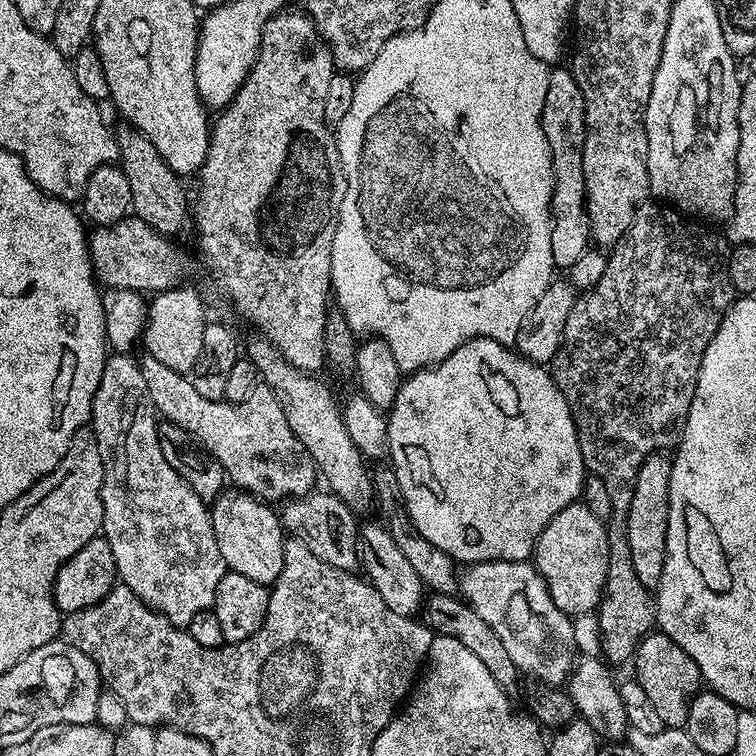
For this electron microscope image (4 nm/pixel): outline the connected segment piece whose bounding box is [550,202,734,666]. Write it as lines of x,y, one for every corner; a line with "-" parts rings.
645,202
641,204
634,214
634,222
630,222
630,230
626,230
624,237
612,245
610,255
607,257
608,265
605,268
605,273
602,274
602,278
599,278
594,287
583,294
577,295
576,304
570,310
570,318
566,318
566,330
564,331
564,340
560,344
560,353
550,361
550,371
554,382
558,386
558,390
562,390
562,398
566,398
566,402
572,411
584,467
591,475
602,478
612,507
612,517
606,522
608,529
606,582
604,583
604,594
600,598
598,609
601,648
599,651
602,653
603,659
612,666
624,664
627,660
629,663
636,655
636,647
644,641
649,632
657,627
656,597
653,589
642,586
638,573
634,570
633,558
630,555
630,538
626,538
626,522
630,510
630,498
634,494
634,486
636,485
636,475
647,456
652,456
656,452
675,449
676,445
679,444
680,436
684,432
684,423
690,414
690,402
694,398
694,390
698,382
698,370
702,366
702,354
706,354
706,346
710,346
710,338
714,338
722,318
728,313
728,307
732,305
734,299
734,289
728,273
729,241
723,235
720,235
721,237
715,236
708,228
711,227
681,214
667,203

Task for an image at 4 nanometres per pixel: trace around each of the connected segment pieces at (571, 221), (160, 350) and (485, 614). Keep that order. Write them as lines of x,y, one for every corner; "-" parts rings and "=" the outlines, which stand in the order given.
556,66
549,71
548,81
546,82
546,102
542,102
542,130
546,134
546,142
552,151
552,229
550,230
550,254
552,255
552,263
557,269
568,270
574,266
578,258
590,248
590,241
592,240
592,224
588,220
588,199
586,198
586,186
584,185
584,171
582,170
582,154
584,153
584,143
586,142
586,134
588,127
584,119
586,118
586,106
582,98
582,90
578,90
578,82
574,78
571,67
=
184,287
167,288
147,301
142,348
170,369
188,374
198,362
198,354
202,354
202,330
206,330
209,321
204,317
199,294
=
487,560
481,564
469,564
459,573
458,592
468,605
479,614
502,638
510,658
514,658
514,666
520,669
525,677
533,676
533,681
544,686
567,685
578,659
576,652
576,628
573,617
568,616
558,606
554,606
554,598
550,598
546,582
540,576
535,563
528,560

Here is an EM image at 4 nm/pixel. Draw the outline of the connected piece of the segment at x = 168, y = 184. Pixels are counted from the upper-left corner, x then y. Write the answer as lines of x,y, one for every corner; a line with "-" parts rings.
131,126
121,127
121,132
115,133
116,144
119,146
118,161
129,183
131,194
131,206
133,215
136,215
147,225
151,226
160,235
175,236
190,224
190,202
186,200
186,194
182,186
181,177
166,166
165,160
158,150
136,128

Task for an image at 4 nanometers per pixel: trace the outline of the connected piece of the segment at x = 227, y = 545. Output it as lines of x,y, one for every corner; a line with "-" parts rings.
241,490
221,492
210,508
214,538
218,538
218,550
222,550
225,569
269,586
276,581
278,574
282,574
286,539
281,517
277,509
272,508
275,507
271,503

